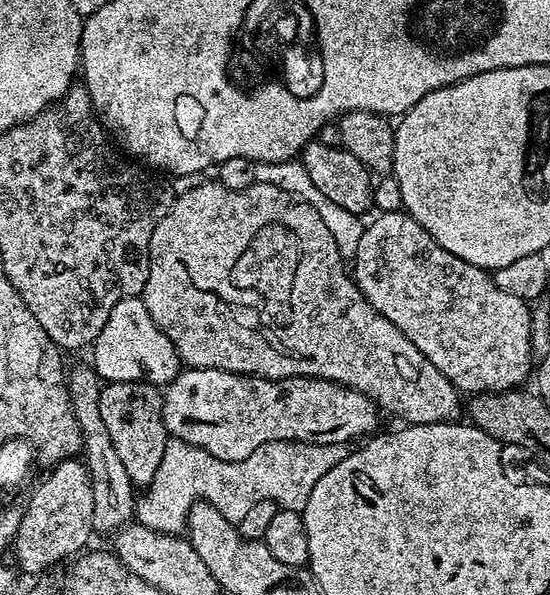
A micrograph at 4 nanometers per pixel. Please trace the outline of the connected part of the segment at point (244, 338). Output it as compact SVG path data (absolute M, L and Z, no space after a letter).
M220 182L213 184L197 184L194 188L186 190L182 196L174 199L169 212L155 226L155 234L151 234L151 246L149 247L149 273L143 299L147 306L147 314L171 338L171 346L175 346L177 357L182 365L191 368L214 368L215 370L227 370L238 372L241 376L262 376L268 380L286 380L292 376L315 376L323 380L330 380L336 384L342 384L345 388L354 388L367 398L371 398L377 404L378 409L390 412L398 416L401 422L411 424L443 424L458 419L457 399L459 393L457 387L446 376L439 374L431 362L419 354L415 342L399 330L387 318L383 318L367 302L367 298L359 290L356 280L347 271L346 261L339 254L339 246L335 246L335 238L331 238L331 230L319 218L317 211L311 207L309 201L302 200L299 196L293 196L287 190L279 190L279 186L255 183L247 186L247 190L227 190Z

